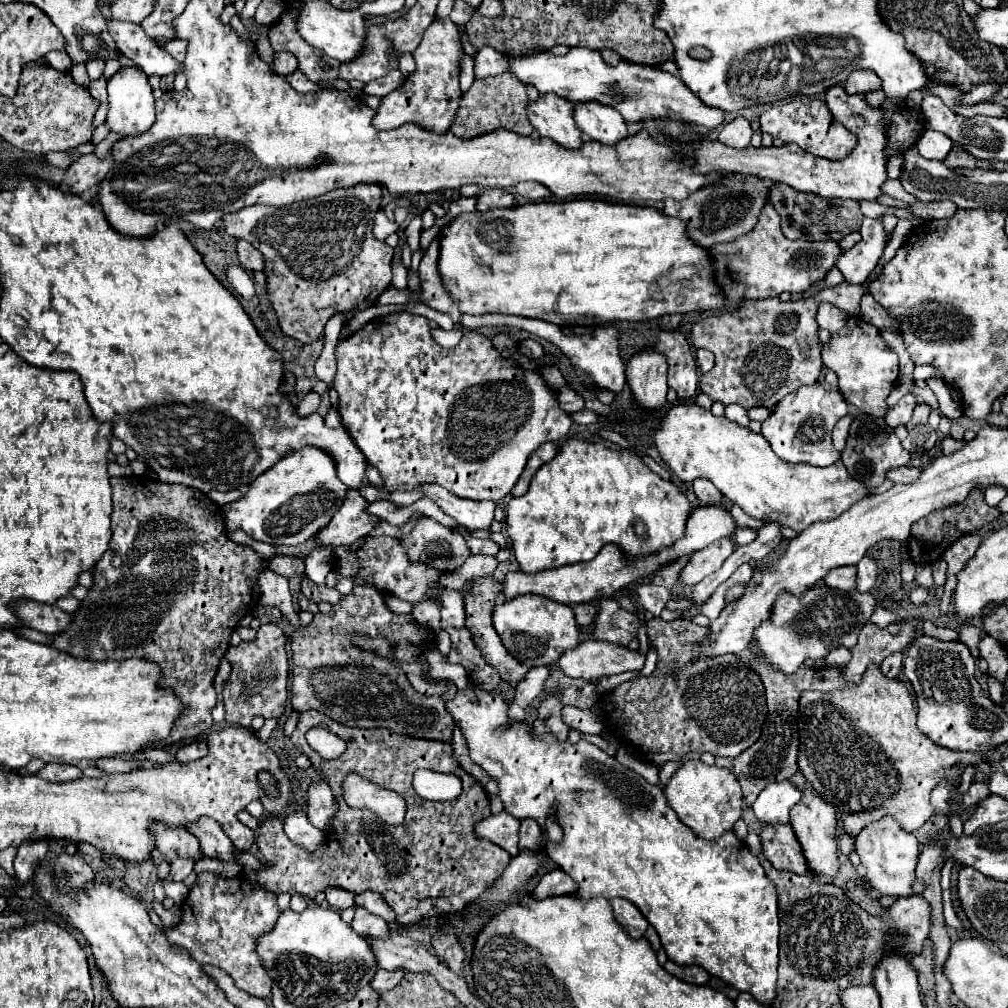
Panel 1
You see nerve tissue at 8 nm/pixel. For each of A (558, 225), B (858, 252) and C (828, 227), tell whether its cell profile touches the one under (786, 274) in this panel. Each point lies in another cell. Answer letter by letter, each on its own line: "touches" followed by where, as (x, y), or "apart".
A: touches (716, 280)
B: touches (836, 259)
C: touches (795, 239)

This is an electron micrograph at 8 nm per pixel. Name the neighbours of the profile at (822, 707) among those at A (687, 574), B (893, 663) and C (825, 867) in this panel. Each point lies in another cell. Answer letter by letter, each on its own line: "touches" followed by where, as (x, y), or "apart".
A: apart
B: touches (886, 675)
C: touches (838, 817)

